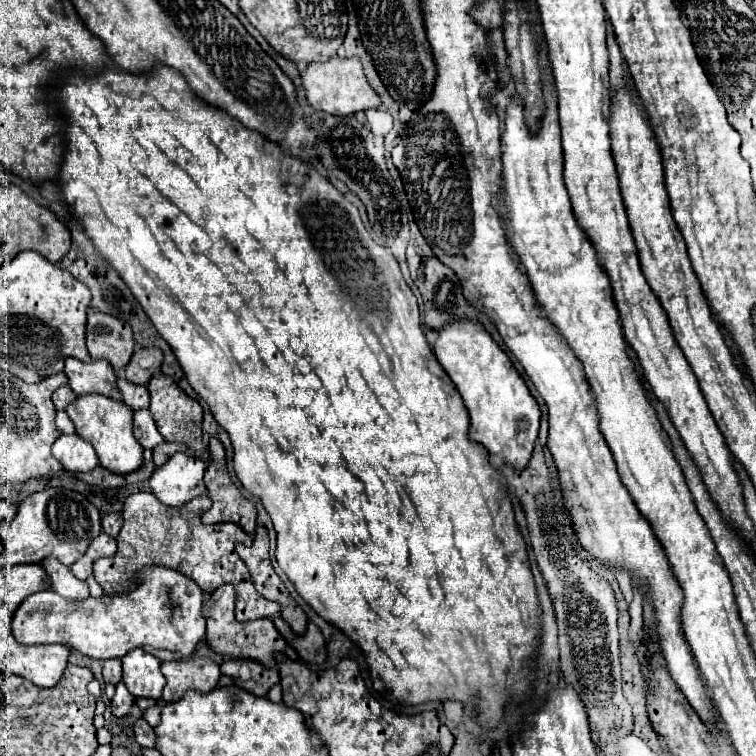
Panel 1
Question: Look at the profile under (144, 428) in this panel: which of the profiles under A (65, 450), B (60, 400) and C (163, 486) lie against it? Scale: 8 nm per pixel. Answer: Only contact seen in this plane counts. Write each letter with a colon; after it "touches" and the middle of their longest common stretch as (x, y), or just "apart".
A: apart
B: apart
C: apart

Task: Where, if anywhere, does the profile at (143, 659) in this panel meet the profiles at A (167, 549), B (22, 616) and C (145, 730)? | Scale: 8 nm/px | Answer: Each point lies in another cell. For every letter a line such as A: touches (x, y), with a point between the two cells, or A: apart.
A: apart
B: touches (145, 651)
C: apart

